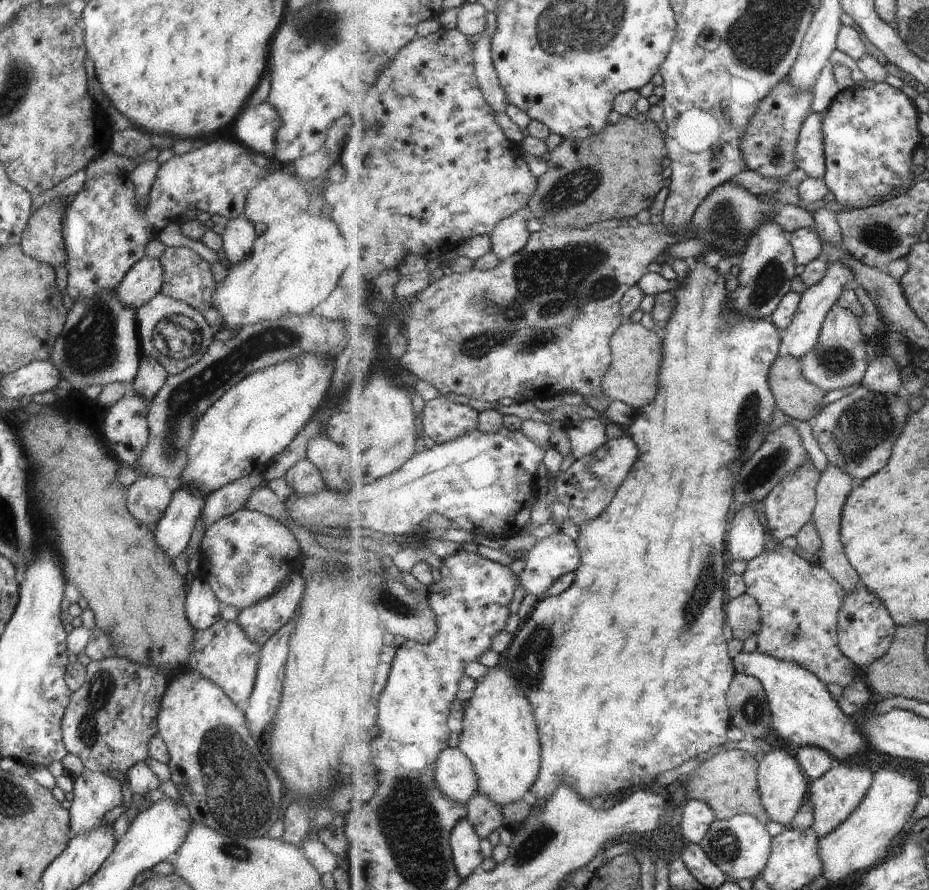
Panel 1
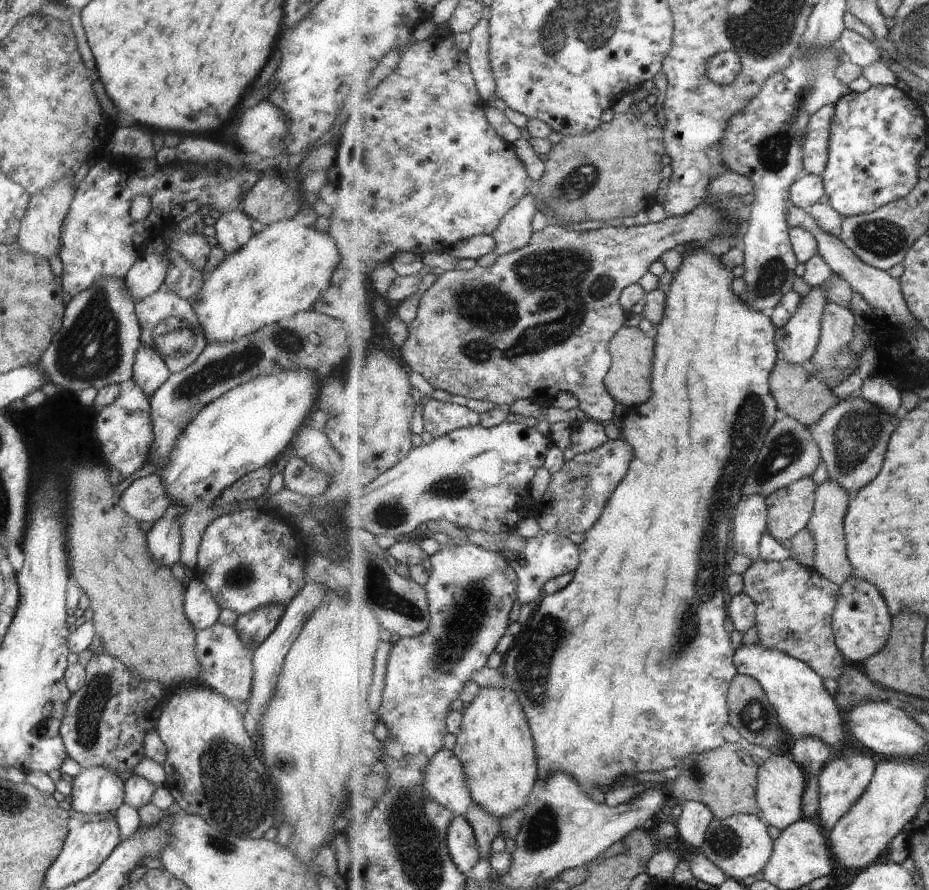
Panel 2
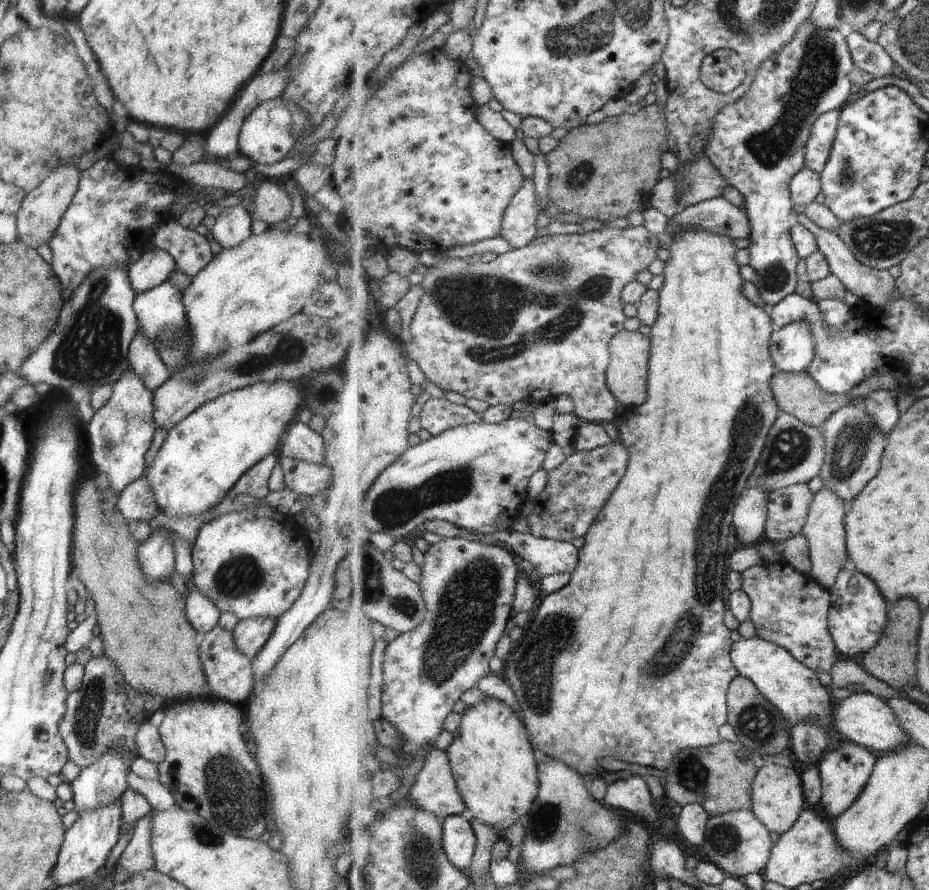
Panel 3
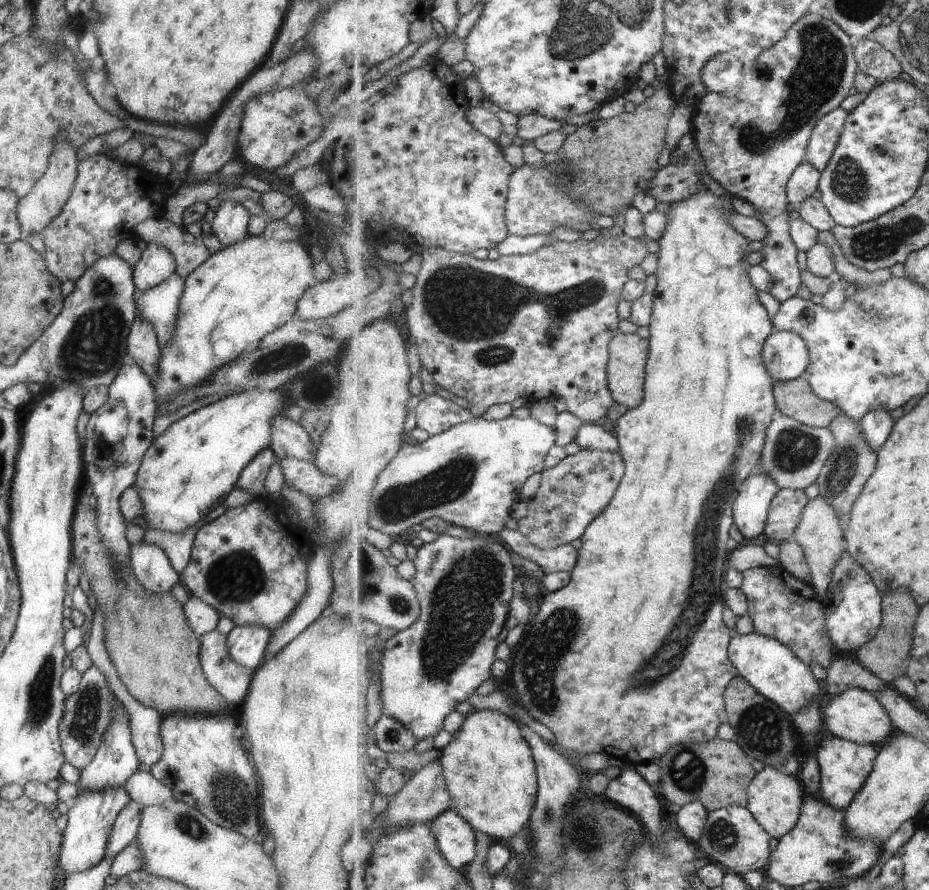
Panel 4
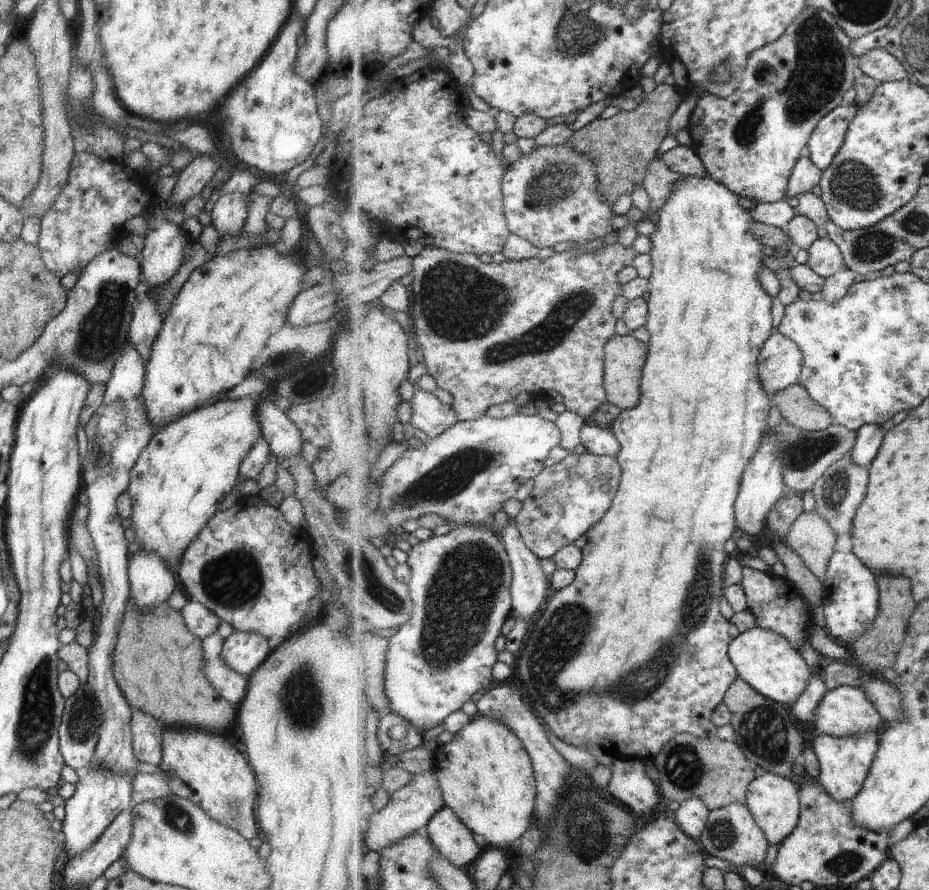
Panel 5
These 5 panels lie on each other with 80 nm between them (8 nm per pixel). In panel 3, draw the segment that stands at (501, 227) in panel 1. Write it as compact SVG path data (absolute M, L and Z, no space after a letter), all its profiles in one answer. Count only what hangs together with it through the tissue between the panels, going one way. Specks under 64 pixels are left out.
M526 179L524 188L514 196L506 210L502 222L501 237L513 249L520 249L537 238L537 216L539 216L539 202L535 196L532 180Z

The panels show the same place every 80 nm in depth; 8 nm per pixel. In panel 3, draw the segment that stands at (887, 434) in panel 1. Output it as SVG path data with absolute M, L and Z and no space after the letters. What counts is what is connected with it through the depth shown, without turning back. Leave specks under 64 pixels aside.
M857 400L834 412L818 429L827 440L825 460L820 472L823 486L829 487L849 506L879 474L888 436L875 424L863 400Z

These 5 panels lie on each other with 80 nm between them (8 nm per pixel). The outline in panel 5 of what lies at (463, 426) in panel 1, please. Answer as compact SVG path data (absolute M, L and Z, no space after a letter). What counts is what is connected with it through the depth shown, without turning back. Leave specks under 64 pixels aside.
M415 387L411 400L410 423L422 429L428 438L443 434L460 422L460 416L452 405L445 404L433 391Z

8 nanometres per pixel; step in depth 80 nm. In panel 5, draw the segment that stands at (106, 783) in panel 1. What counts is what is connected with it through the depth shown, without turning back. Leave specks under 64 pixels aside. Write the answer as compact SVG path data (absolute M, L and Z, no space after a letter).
M126 340L106 382L103 400L84 425L88 443L85 457L80 463L82 488L88 498L85 524L97 555L98 580L103 590L103 600L98 608L99 624L93 630L93 640L86 649L88 662L86 683L97 697L102 716L98 741L90 760L95 767L103 767L119 775L134 775L138 760L132 751L132 734L129 726L131 708L119 690L112 673L112 650L123 606L130 596L126 573L129 555L126 547L129 543L123 537L122 517L116 511L115 503L117 497L129 484L131 467L154 433L141 408L140 392L143 381L144 362Z

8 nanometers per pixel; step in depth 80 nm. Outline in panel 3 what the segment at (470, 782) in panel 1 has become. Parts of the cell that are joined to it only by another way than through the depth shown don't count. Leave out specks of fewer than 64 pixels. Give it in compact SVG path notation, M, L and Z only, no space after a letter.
M433 748L425 756L409 796L416 807L423 807L443 817L463 815L469 820L472 816L459 790L446 751Z

